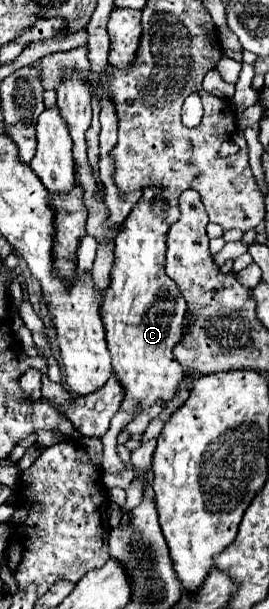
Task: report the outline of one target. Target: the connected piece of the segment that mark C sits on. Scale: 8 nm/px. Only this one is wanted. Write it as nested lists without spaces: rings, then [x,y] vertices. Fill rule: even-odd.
[[[145,187],[141,201],[123,221],[121,231],[115,237],[111,285],[103,297],[103,327],[115,375],[125,387],[125,399],[121,405],[125,411],[131,411],[137,405],[149,409],[157,401],[163,401],[165,407],[183,379],[183,367],[175,361],[173,349],[183,339],[181,321],[187,303],[183,301],[175,281],[171,281],[163,269],[167,251],[165,237],[171,225],[163,215],[153,211],[153,199],[157,195],[157,189]]]

